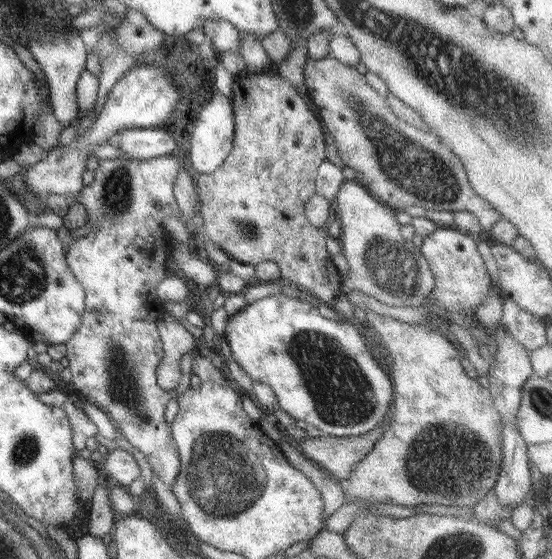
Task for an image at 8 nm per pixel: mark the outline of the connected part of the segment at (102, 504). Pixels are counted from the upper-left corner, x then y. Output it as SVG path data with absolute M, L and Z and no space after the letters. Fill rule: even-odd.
M98 481L98 487L95 489L92 507L88 518L88 532L91 535L104 537L106 534L111 533L114 528L114 514L112 513L111 501L109 500L109 487L106 488L106 482L100 484Z

